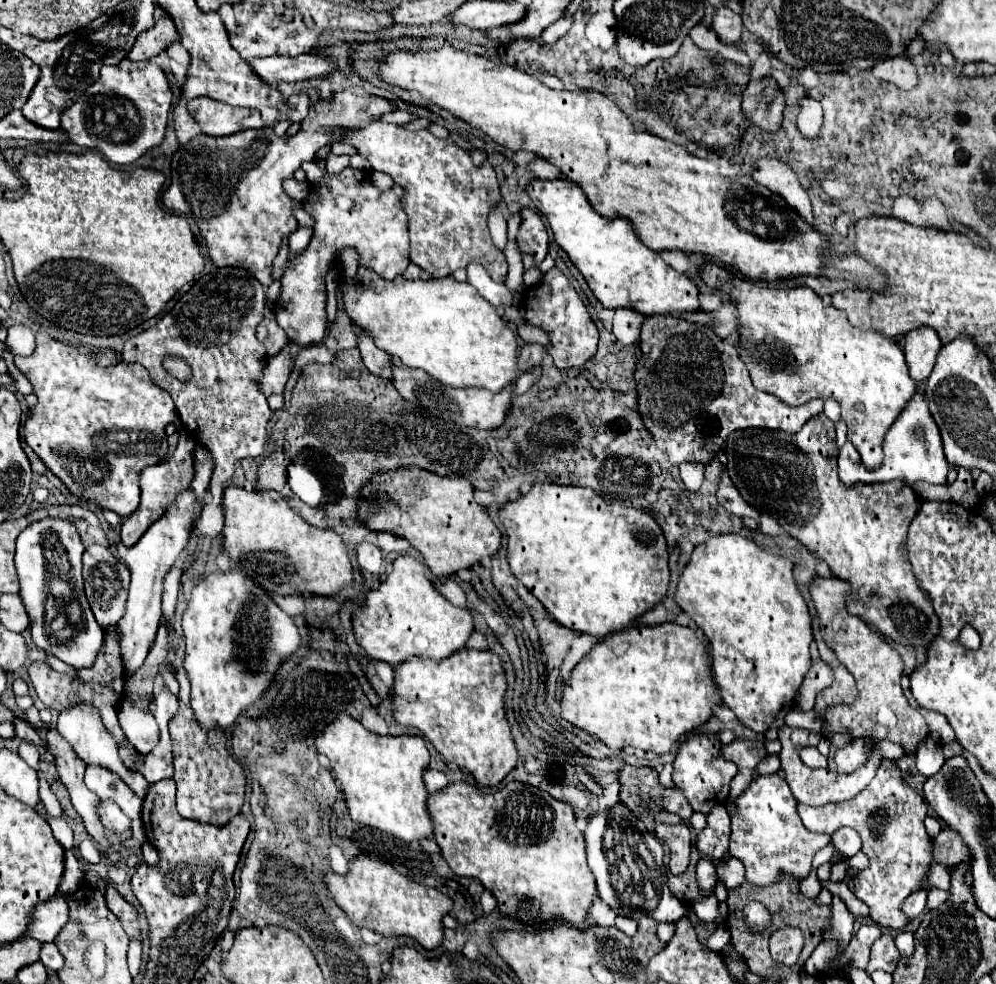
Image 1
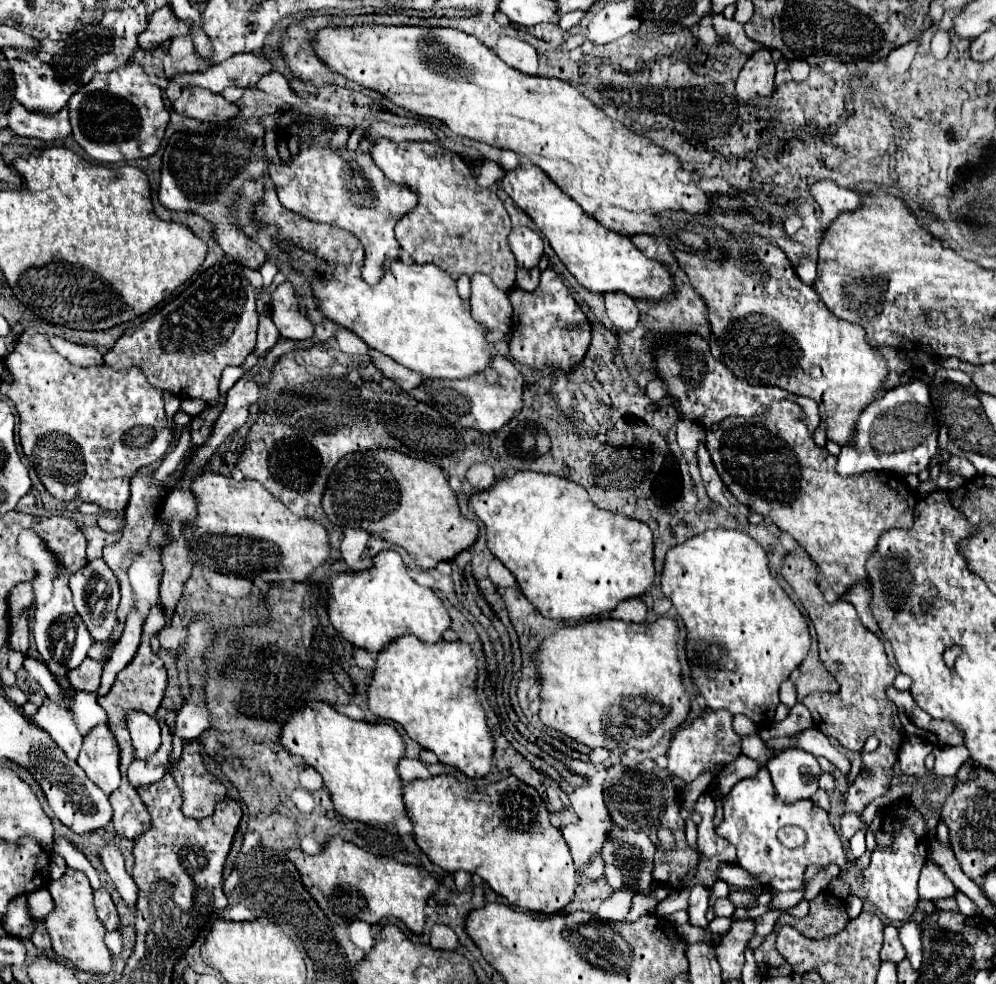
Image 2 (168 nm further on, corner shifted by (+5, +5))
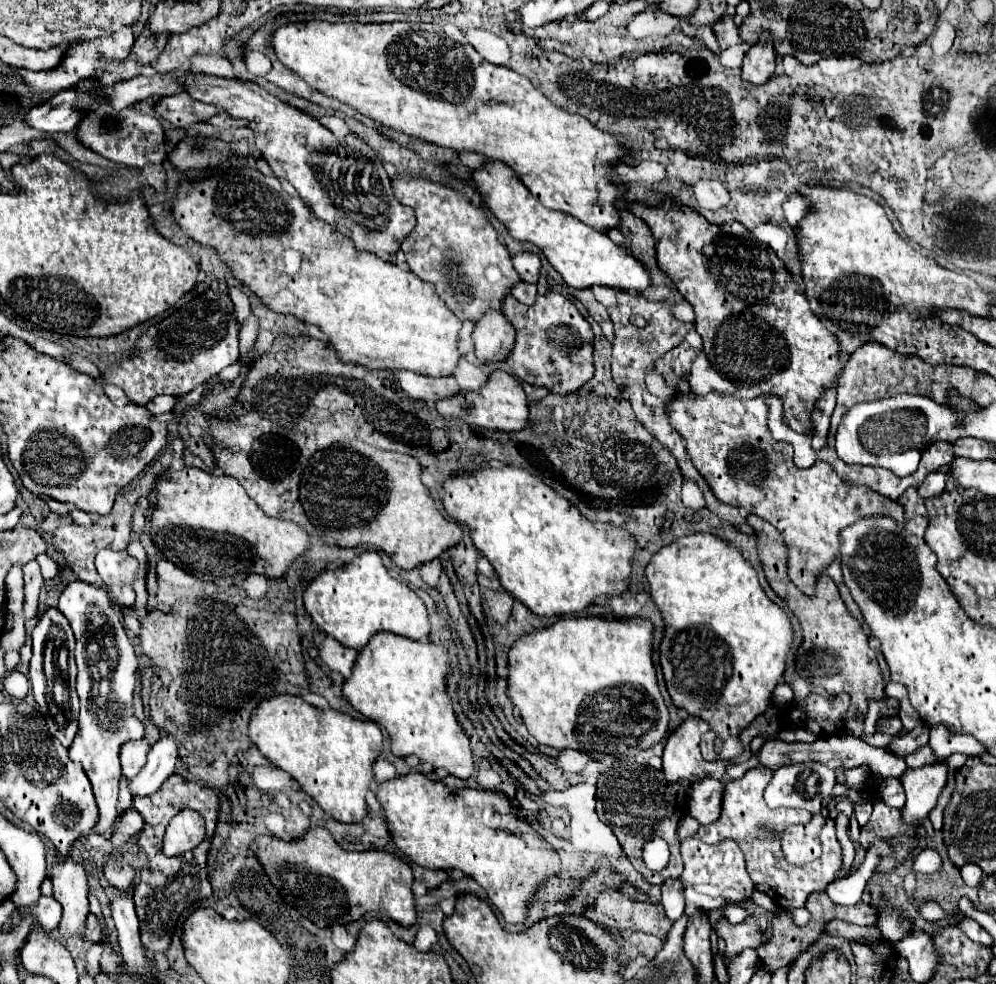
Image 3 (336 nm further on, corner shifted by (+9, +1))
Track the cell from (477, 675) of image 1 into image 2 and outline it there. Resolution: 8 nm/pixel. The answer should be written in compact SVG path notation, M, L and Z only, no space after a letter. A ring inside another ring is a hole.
M400 636L392 644L386 644L378 658L372 674L372 682L368 684L368 710L382 718L400 724L406 734L416 740L422 748L432 750L442 764L454 766L464 772L468 778L482 778L488 774L492 766L494 740L490 736L486 714L476 698L476 658L466 642L436 642L424 644L424 640L416 640L414 636Z

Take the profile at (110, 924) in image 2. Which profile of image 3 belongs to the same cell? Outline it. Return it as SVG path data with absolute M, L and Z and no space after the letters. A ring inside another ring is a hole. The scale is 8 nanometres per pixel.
M88 914L88 924L86 924L84 938L86 938L86 942L100 942L102 940L102 924L100 924L98 916Z

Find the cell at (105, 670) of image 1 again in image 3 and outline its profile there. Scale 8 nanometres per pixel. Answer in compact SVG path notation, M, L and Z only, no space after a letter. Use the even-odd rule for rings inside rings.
M28 562L24 566L24 618L36 618L38 614L38 594L44 584L38 562Z

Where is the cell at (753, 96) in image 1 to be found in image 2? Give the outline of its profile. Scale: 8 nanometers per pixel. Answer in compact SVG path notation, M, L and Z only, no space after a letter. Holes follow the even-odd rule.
M762 48L754 52L744 64L738 80L736 94L742 100L756 100L774 92L774 62L770 50Z

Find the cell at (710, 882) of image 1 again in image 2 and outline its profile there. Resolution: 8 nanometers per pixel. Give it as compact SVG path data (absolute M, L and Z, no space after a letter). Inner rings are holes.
M696 886L692 890L692 894L690 894L690 908L688 908L688 916L690 916L690 924L692 926L704 928L708 924L708 920L706 920L708 896L710 896L710 892L704 886Z

